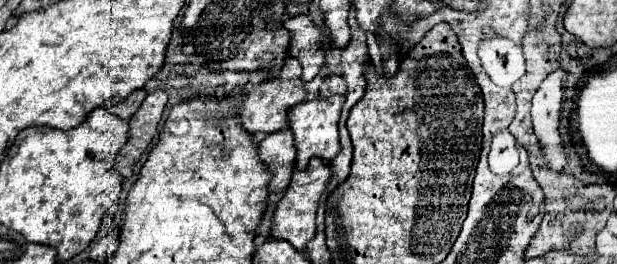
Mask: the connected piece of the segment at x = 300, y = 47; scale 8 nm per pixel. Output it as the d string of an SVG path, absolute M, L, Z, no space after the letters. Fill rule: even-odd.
M294 16L284 22L284 28L290 32L292 44L288 56L296 58L302 66L302 82L310 82L324 64L324 36L322 30L312 24L308 16Z

